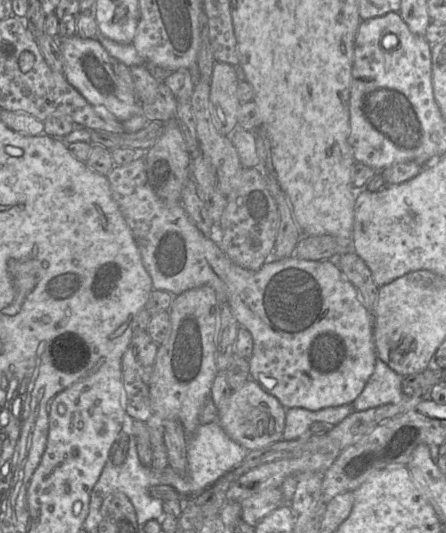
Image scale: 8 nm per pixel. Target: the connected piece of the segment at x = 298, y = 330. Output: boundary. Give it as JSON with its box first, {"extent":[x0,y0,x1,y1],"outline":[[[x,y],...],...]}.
{"extent":[103,157,378,411],"outline":[[[143,157],[126,165],[114,166],[109,174],[103,177],[106,177],[110,194],[130,228],[142,264],[151,278],[153,289],[167,291],[173,296],[176,296],[193,288],[209,286],[212,287],[218,295],[223,295],[229,302],[238,324],[246,328],[253,338],[253,353],[248,360],[250,378],[258,383],[258,377],[261,378],[261,374],[263,373],[265,376],[276,380],[275,387],[273,389],[264,389],[265,392],[276,397],[286,409],[304,408],[310,411],[318,411],[326,407],[336,407],[352,404],[354,402],[373,374],[375,362],[378,357],[374,342],[374,315],[362,304],[358,290],[344,276],[336,260],[305,260],[291,256],[285,259],[267,261],[259,270],[250,271],[235,264],[212,238],[205,236],[190,219],[182,204],[166,204],[157,196],[148,182],[146,164]]]}

